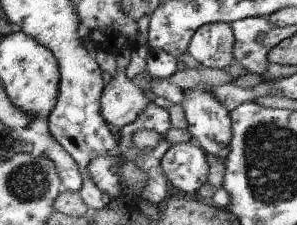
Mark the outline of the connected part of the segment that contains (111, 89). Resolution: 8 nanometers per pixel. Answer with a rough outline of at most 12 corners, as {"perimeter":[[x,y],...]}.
{"perimeter":[[131,50],[116,54],[117,72],[101,96],[106,122],[121,130],[150,100],[126,77]]}

